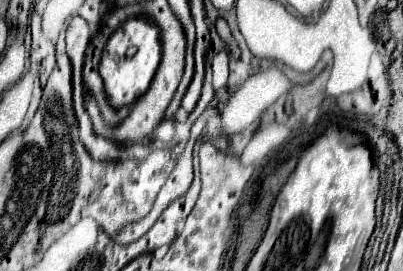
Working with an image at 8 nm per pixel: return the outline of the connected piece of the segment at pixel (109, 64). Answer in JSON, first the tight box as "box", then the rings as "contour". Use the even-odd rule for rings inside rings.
{"box":[100,17,160,109],"contour":[[[132,17],[126,23],[122,23],[114,35],[108,39],[104,53],[102,53],[102,61],[100,61],[100,75],[104,79],[104,91],[108,95],[108,101],[114,109],[132,105],[140,95],[144,95],[144,91],[150,87],[150,81],[158,69],[160,63],[160,31],[158,27],[144,19],[144,17]],[[128,47],[136,47],[136,55],[128,57],[126,51]]]}

